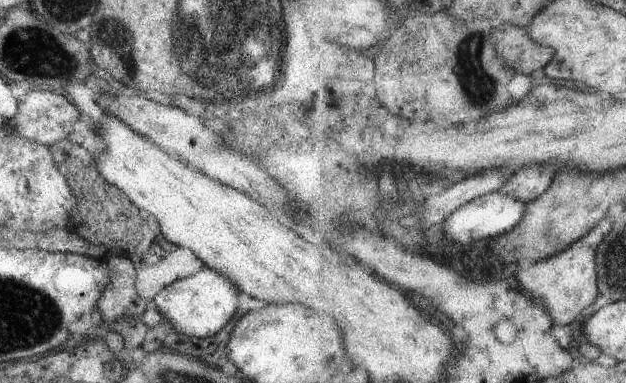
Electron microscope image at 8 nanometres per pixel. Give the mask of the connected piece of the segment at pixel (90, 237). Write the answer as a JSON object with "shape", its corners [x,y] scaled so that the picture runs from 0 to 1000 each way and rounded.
{"shape":[[[105,360],[83,379],[80,399],[93,452],[105,467],[109,493],[121,520],[121,535],[109,556],[104,601],[125,614],[144,640],[166,645],[173,668],[192,668],[195,661],[208,679],[219,661],[233,655],[241,627],[246,627],[246,611],[232,580],[233,564],[214,535],[208,535],[204,514],[198,514],[195,499],[163,467],[163,457],[153,446],[147,405]]]}

